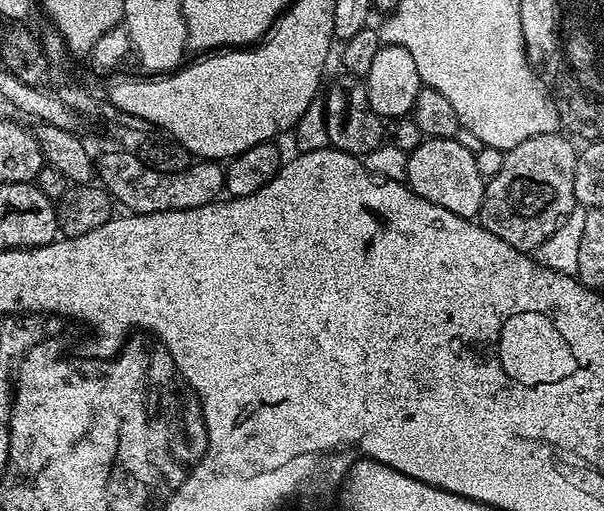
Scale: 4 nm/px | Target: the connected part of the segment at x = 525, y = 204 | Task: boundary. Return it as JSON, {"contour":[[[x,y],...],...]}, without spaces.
{"contour":[[[562,133],[529,137],[526,141],[521,141],[520,145],[505,152],[504,165],[500,165],[500,173],[496,173],[496,177],[487,182],[482,208],[478,210],[477,222],[482,224],[485,231],[496,233],[500,241],[508,241],[508,245],[512,245],[518,251],[533,253],[552,233],[555,233],[558,226],[562,225],[576,206],[574,170],[578,160],[576,147],[573,147],[565,137],[567,138]]]}

